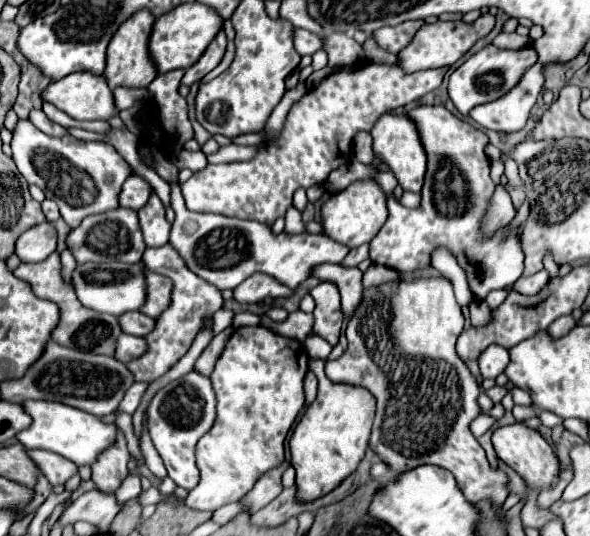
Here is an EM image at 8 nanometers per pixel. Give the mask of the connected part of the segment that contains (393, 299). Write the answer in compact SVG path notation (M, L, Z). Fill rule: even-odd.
M447 278L397 280L377 288L367 288L361 306L347 324L349 348L341 358L325 362L325 374L331 382L363 386L373 394L377 408L369 448L391 468L393 480L421 464L435 464L453 472L461 490L467 492L469 502L477 504L483 498L491 498L495 504L503 504L509 494L507 476L499 470L491 470L485 450L469 428L471 422L481 414L477 404L481 390L469 368L455 352L455 342L463 330L463 322L465 318L461 314L461 306L457 304L453 286ZM367 340L379 340L379 360L371 356Z

